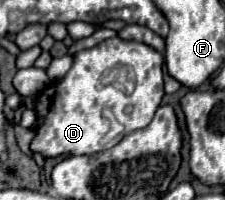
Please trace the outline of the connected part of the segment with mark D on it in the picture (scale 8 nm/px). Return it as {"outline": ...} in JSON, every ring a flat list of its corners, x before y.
{"outline":[[113,37,101,41,91,49,77,51,73,55,73,65,67,75,37,95,35,101,35,123,31,125,33,141,31,153,39,153,43,159,53,159,59,155,93,155,103,149,99,139,109,129,109,123,101,117,101,111,113,107,115,97,111,95,113,87,101,85,101,75,107,69,117,65,127,65,135,73,135,89,127,95,127,133,143,129,151,123,161,99,163,91,163,55,153,47,137,41,125,41,121,37]]}

